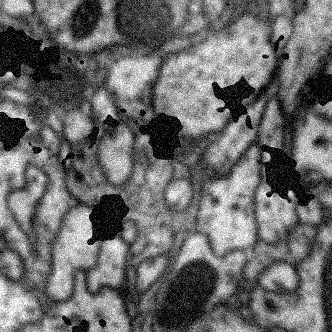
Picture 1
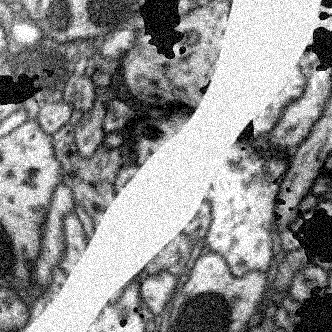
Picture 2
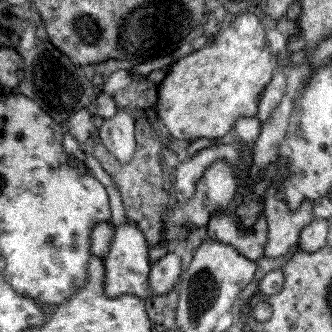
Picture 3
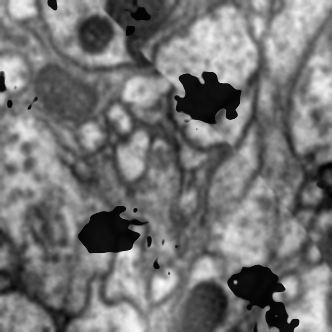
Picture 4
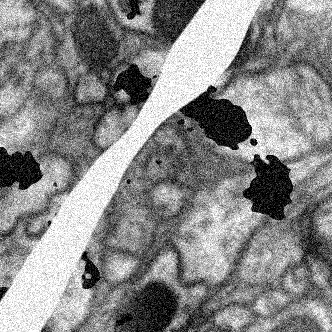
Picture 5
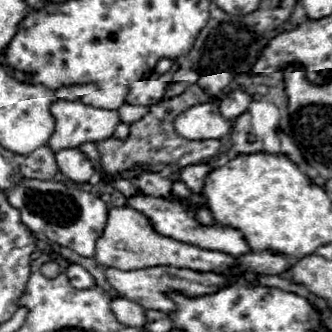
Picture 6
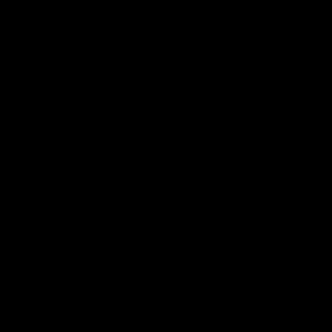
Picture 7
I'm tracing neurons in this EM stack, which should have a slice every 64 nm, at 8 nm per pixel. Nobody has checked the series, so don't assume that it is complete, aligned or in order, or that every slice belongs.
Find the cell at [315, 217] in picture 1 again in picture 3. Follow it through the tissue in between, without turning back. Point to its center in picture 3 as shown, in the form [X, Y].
[324, 209]

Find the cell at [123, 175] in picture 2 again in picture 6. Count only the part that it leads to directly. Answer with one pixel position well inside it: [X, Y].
[152, 184]

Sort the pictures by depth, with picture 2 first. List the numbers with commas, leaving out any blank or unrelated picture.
2, 5, 1, 4, 6, 3

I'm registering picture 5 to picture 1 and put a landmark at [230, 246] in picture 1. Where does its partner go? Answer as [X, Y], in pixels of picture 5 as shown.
[199, 279]

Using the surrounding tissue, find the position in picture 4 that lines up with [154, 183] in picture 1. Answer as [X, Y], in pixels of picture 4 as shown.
[163, 186]

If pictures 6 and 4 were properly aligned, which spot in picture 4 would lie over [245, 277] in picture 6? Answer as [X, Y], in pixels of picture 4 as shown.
[277, 108]

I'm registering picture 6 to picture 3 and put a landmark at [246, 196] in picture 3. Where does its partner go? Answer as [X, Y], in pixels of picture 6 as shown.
[155, 246]

